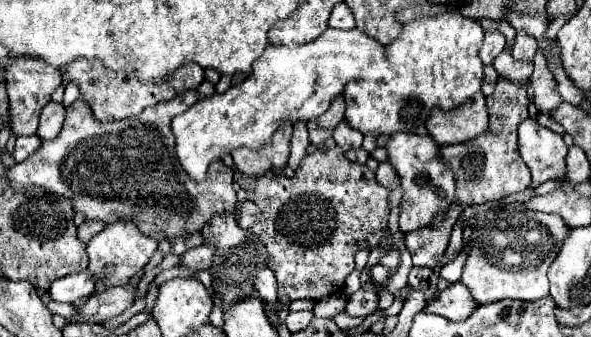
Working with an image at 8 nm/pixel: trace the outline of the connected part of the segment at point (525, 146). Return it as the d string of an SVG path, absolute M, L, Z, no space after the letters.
M527 118L519 124L519 152L521 152L525 164L529 166L531 174L533 174L531 188L537 188L539 184L543 184L547 180L565 178L565 174L567 174L567 166L565 166L567 146L565 146L565 142L559 134L555 134L553 130L541 126L537 122L537 118Z

